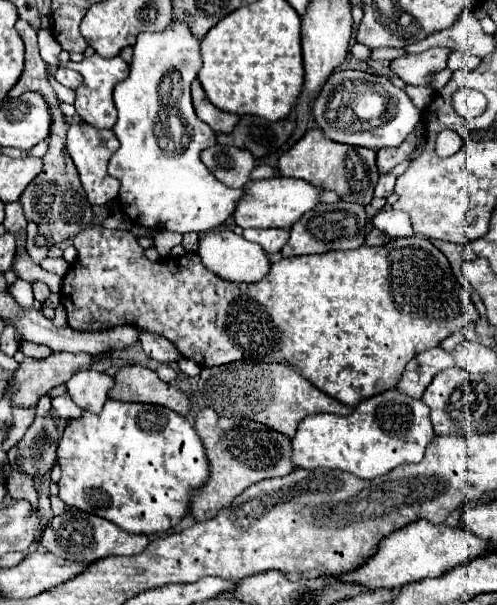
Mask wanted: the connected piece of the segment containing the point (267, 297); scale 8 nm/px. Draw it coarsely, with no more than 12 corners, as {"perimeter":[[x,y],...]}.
{"perimeter":[[88,226],[76,332],[282,362],[356,406],[478,312],[424,236],[236,284]]}

